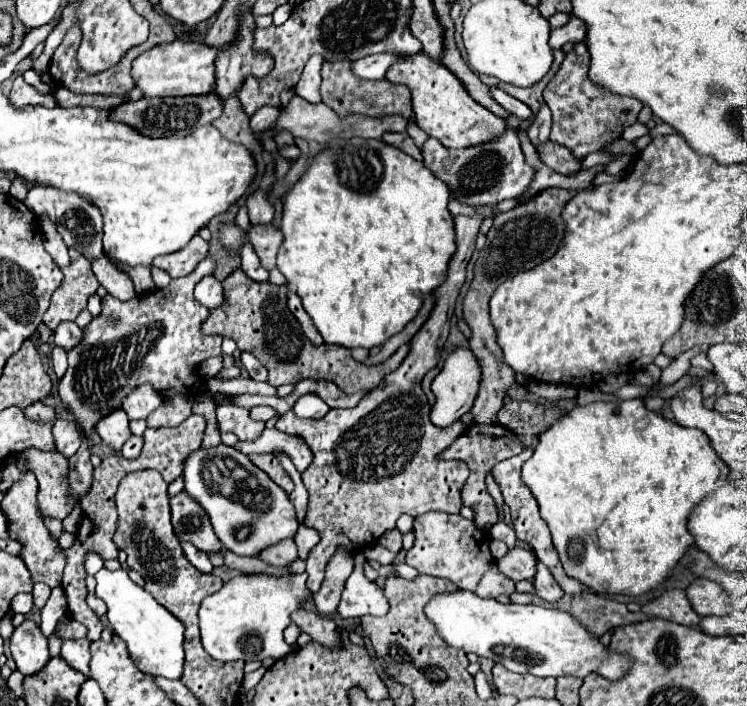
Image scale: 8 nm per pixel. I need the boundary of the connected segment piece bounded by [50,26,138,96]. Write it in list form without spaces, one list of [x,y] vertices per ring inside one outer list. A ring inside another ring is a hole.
[[[76,26],[76,28],[70,28],[70,32],[66,32],[62,44],[58,46],[58,50],[54,52],[52,56],[52,62],[50,62],[50,76],[56,84],[72,90],[74,94],[128,94],[136,84],[134,84],[134,78],[130,76],[130,68],[132,68],[132,60],[138,52],[128,52],[116,66],[108,68],[106,72],[98,72],[98,74],[88,74],[88,72],[82,72],[82,68],[78,68],[78,62],[76,62],[76,50],[78,50],[78,44],[82,40],[82,30]]]

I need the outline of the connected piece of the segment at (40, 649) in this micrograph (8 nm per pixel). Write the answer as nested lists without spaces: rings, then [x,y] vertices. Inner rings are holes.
[[[24,620],[22,626],[14,630],[10,638],[10,650],[14,656],[16,668],[24,676],[40,672],[50,660],[48,640],[40,634],[38,624],[34,624],[32,620]]]

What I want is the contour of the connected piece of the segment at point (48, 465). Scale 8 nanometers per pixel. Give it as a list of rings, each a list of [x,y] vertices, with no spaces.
[[[28,448],[18,456],[18,464],[26,464],[26,472],[34,472],[38,478],[40,490],[38,490],[38,504],[44,516],[64,520],[72,508],[76,506],[76,498],[70,492],[70,482],[68,482],[68,458],[62,456],[60,452],[42,452],[38,448]]]

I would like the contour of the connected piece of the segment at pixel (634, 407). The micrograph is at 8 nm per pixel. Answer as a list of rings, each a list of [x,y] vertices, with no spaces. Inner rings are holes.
[[[640,398],[636,400],[624,400],[624,402],[592,402],[586,406],[578,406],[574,408],[568,416],[560,418],[554,426],[550,426],[542,436],[540,442],[532,454],[530,460],[524,462],[522,466],[522,480],[524,484],[530,486],[532,494],[538,500],[540,506],[540,514],[544,518],[544,522],[550,528],[556,552],[560,556],[560,562],[564,566],[564,572],[582,582],[584,586],[592,588],[596,594],[622,594],[622,596],[642,596],[650,590],[656,590],[662,582],[666,582],[674,568],[678,566],[678,560],[686,554],[686,550],[694,544],[694,538],[688,530],[688,516],[692,514],[692,510],[698,506],[698,502],[702,502],[710,492],[714,492],[720,486],[720,478],[722,478],[722,462],[718,460],[716,452],[710,446],[710,440],[704,432],[694,430],[694,428],[684,428],[676,422],[670,422],[662,416],[658,416],[652,410],[644,408],[644,402]],[[646,418],[648,420],[648,428],[646,430],[638,430],[636,422]],[[570,542],[582,542],[584,550],[582,552],[574,552],[570,554],[568,544]]]

